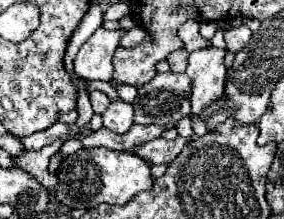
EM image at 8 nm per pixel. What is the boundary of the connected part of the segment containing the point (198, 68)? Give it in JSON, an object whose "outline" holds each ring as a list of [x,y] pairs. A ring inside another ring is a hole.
{"outline":[[[213,45],[207,49],[197,49],[189,55],[187,75],[193,81],[191,127],[197,135],[205,135],[205,127],[203,127],[203,123],[195,123],[195,115],[199,115],[203,111],[203,107],[207,107],[209,103],[219,99],[219,87],[223,93],[225,55],[227,55],[227,49],[217,49]]]}

